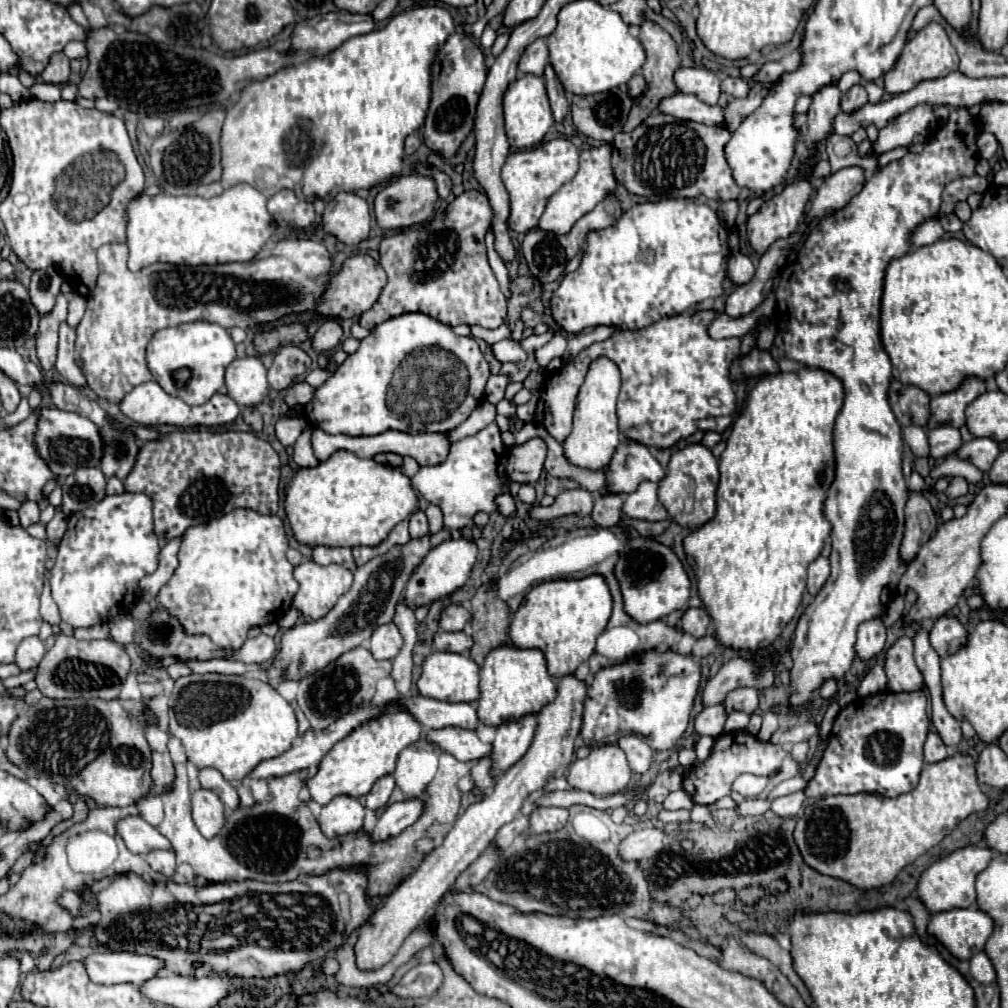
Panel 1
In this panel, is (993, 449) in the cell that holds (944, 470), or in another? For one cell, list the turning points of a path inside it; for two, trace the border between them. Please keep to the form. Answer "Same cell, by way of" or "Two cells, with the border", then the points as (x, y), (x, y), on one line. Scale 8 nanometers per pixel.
Two cells, with the border (954, 454), (962, 460), (968, 460), (968, 462), (977, 466), (986, 474)

